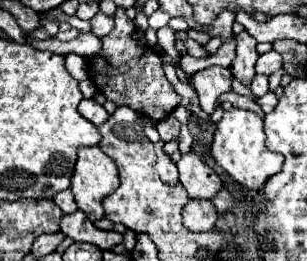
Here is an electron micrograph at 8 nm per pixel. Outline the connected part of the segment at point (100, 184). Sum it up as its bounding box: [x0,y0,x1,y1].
[71,145,119,221]

